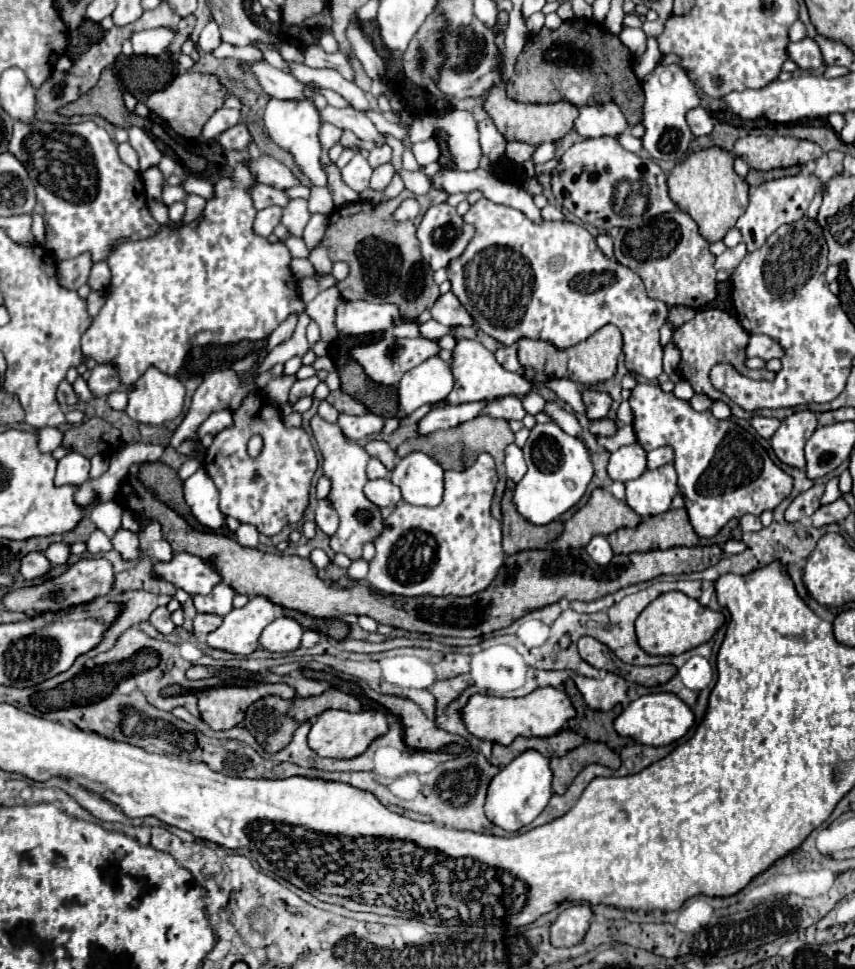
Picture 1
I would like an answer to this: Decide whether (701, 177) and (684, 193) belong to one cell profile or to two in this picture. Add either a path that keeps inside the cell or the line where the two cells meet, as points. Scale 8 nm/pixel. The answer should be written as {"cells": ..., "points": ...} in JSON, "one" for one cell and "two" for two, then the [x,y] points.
{"cells":"one","points":[[693,186]]}

